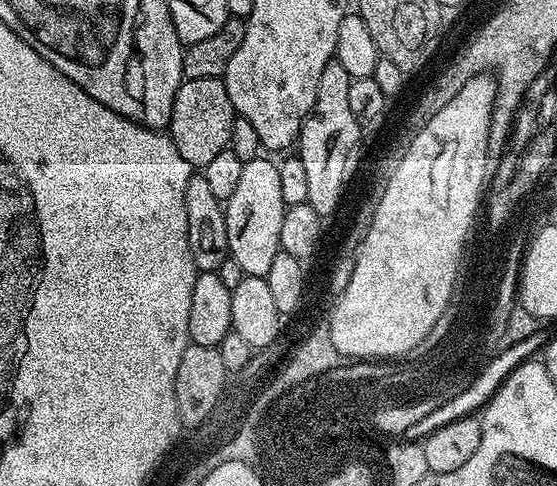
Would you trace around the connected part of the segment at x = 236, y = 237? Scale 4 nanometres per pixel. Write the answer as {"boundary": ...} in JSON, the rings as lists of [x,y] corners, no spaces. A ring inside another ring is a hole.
{"boundary":[[[262,155],[245,162],[239,184],[223,205],[229,256],[239,263],[246,277],[265,277],[267,271],[271,271],[271,259],[281,252],[279,230],[283,227],[287,206],[283,203],[278,162],[268,161],[267,157]]]}

